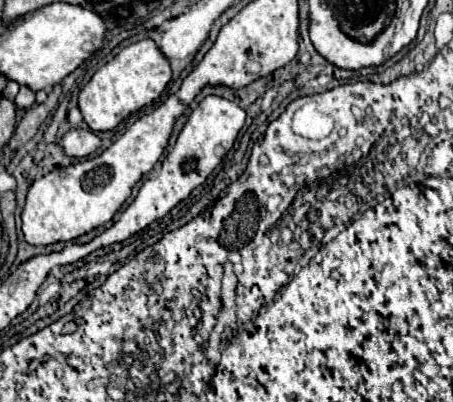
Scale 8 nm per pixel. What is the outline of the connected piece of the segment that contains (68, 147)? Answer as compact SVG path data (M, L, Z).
M69 129L61 137L59 145L63 147L63 151L69 157L81 159L81 157L93 155L101 147L101 139L93 131L89 131L89 129Z

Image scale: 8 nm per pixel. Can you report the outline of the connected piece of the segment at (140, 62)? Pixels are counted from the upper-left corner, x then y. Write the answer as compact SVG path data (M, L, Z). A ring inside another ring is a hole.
M143 39L125 47L115 59L111 59L91 77L91 81L79 93L79 109L85 123L93 131L109 131L115 129L133 111L139 111L141 107L157 101L169 81L169 61L159 51L153 39Z

